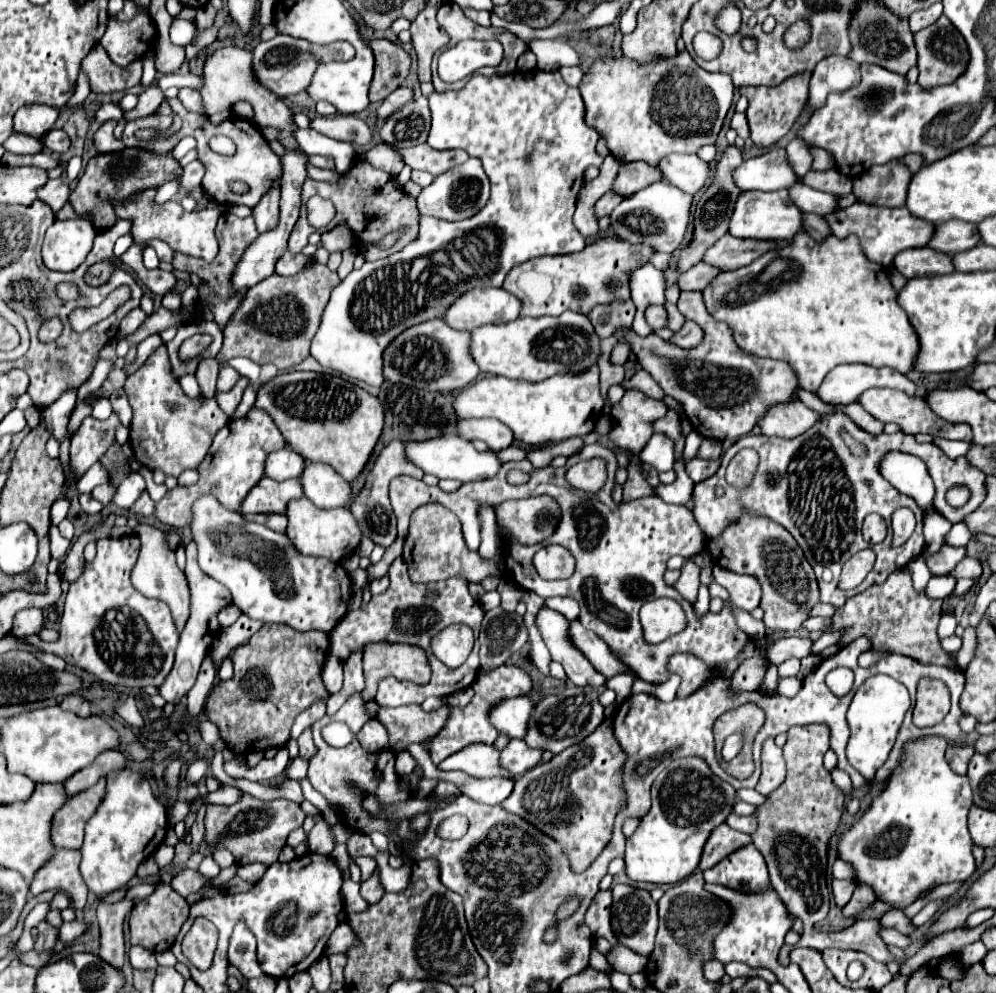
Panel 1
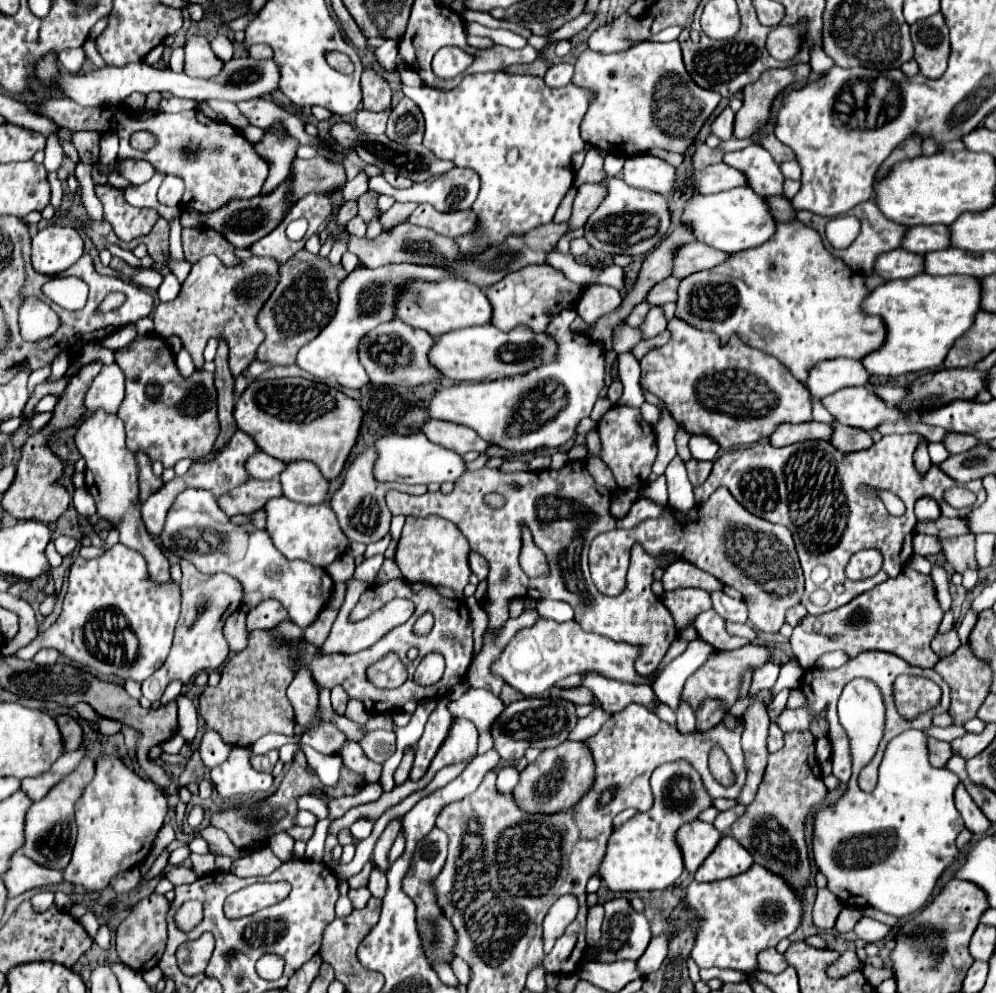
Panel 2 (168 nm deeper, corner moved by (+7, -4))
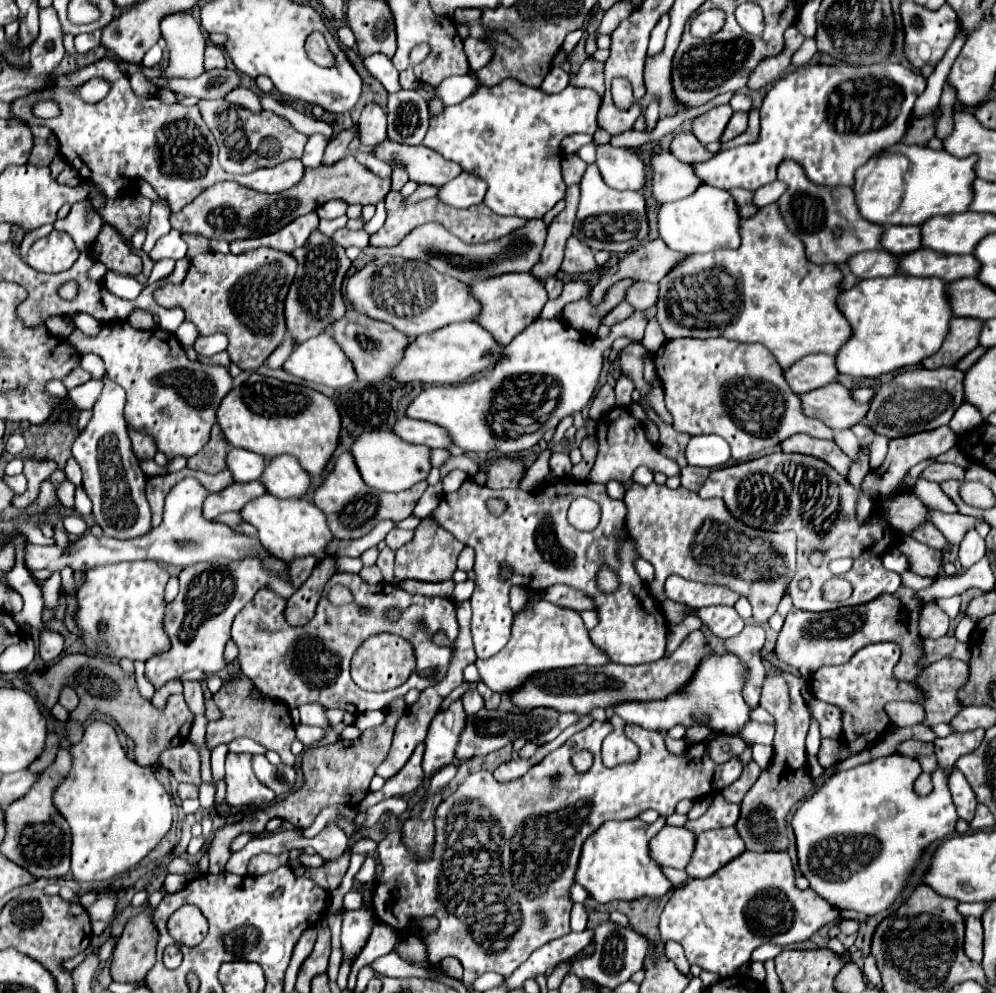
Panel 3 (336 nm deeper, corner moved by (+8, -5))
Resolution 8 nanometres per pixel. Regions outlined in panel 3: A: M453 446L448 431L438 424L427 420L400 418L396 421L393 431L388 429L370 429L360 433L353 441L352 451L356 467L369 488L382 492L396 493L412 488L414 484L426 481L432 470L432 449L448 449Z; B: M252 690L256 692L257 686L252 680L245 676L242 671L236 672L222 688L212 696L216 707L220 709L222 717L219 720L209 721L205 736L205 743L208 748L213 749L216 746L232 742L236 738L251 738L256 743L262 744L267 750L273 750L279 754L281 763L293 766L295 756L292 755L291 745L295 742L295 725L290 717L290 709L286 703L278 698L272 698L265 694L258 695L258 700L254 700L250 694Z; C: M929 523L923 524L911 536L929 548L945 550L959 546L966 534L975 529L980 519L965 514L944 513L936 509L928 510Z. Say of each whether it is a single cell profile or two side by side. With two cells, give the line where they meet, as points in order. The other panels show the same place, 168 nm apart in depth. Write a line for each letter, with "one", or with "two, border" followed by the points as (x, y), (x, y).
A: two, border (392, 431), (404, 440), (411, 443), (422, 443), (431, 449)
B: one
C: two, border (929, 523), (940, 532), (949, 547)

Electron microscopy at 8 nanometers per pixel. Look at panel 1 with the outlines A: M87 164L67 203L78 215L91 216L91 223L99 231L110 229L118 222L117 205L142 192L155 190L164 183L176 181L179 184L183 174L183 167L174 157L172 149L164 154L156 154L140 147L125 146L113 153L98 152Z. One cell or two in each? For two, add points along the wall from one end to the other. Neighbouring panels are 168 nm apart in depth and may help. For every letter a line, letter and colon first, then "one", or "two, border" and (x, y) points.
A: one

